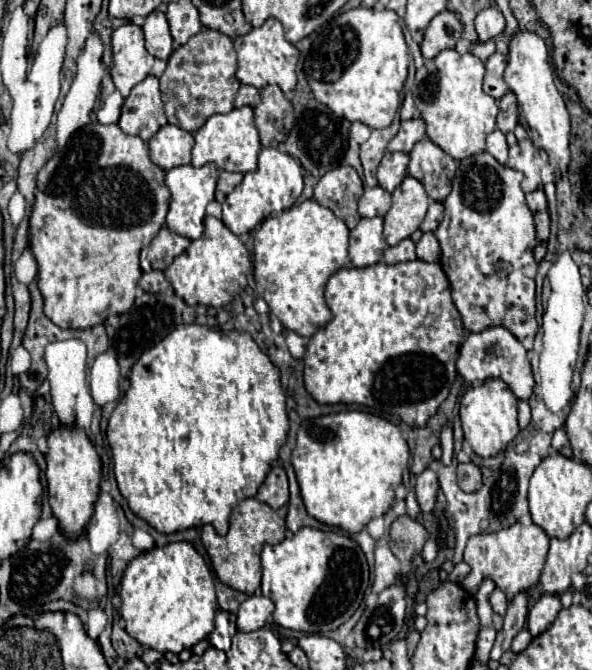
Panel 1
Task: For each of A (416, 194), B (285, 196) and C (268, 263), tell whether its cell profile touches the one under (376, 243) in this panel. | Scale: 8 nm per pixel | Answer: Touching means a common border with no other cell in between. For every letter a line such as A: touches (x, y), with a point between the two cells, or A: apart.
A: touches (383, 232)
B: apart
C: touches (347, 247)

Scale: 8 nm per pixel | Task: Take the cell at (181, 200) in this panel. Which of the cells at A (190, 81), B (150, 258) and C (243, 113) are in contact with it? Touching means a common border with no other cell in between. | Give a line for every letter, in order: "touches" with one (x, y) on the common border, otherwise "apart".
A: apart
B: touches (177, 233)
C: touches (205, 164)

